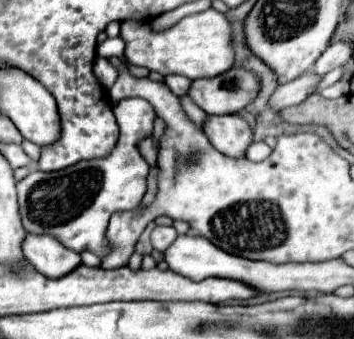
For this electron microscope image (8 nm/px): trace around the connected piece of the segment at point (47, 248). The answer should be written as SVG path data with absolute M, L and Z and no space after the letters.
M27 233L23 241L23 255L25 259L43 275L47 277L63 277L71 273L79 263L79 253L65 249L63 243L51 239L49 235L31 235Z

